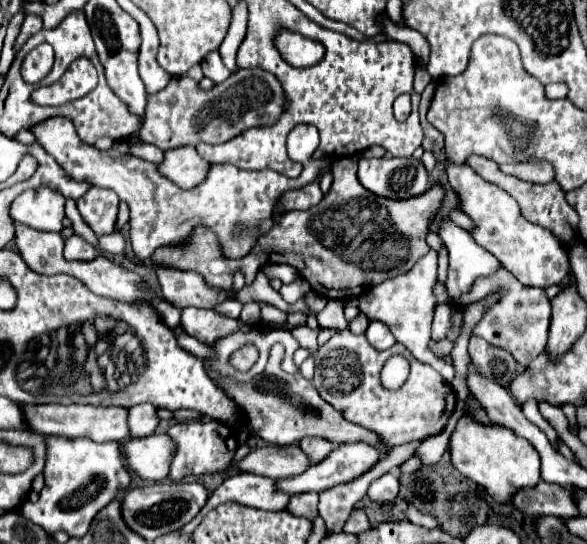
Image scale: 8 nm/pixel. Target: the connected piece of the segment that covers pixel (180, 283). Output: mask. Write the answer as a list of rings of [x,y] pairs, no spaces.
[[[156,267],[156,273],[158,273],[158,281],[162,287],[164,299],[178,309],[184,309],[184,307],[212,309],[216,303],[226,301],[236,291],[240,291],[244,285],[244,275],[240,275],[240,273],[236,275],[232,291],[212,289],[196,273],[184,273],[184,271],[176,271],[176,269],[170,271],[164,267]]]

